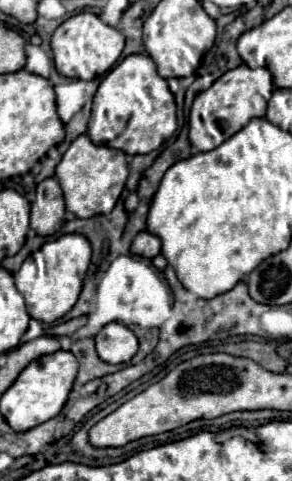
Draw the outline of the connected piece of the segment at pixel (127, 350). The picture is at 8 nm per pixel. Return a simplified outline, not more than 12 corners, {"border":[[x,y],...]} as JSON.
{"border":[[121,322],[95,336],[99,358],[129,362],[139,350],[137,336]]}

